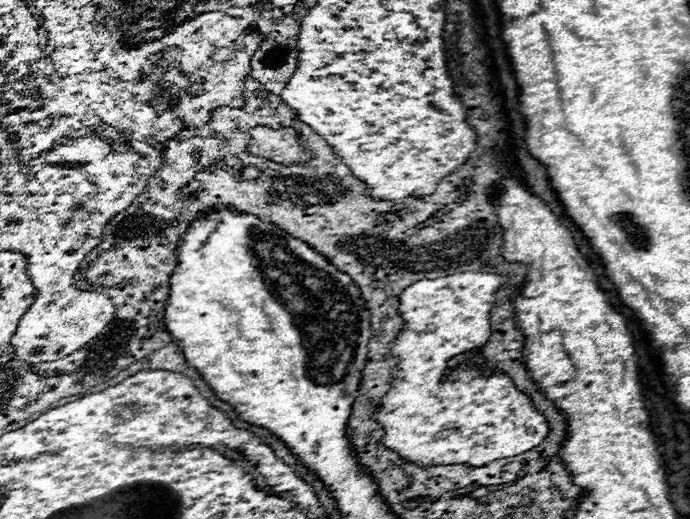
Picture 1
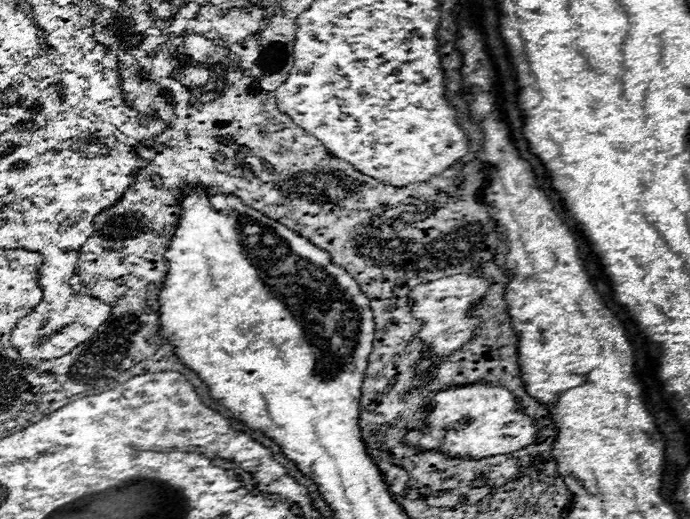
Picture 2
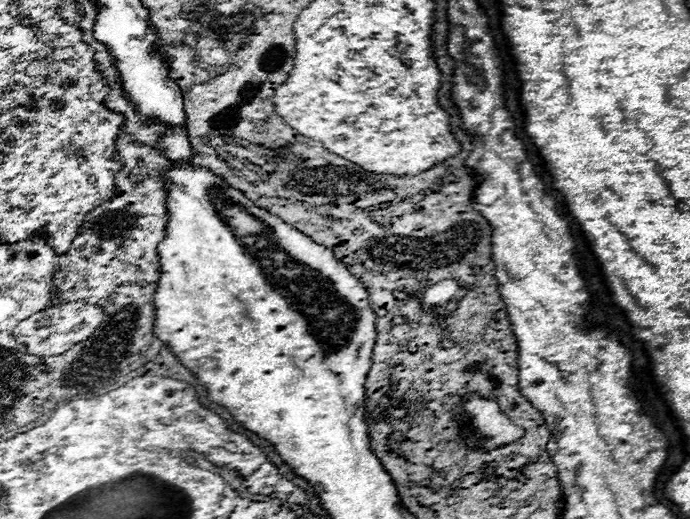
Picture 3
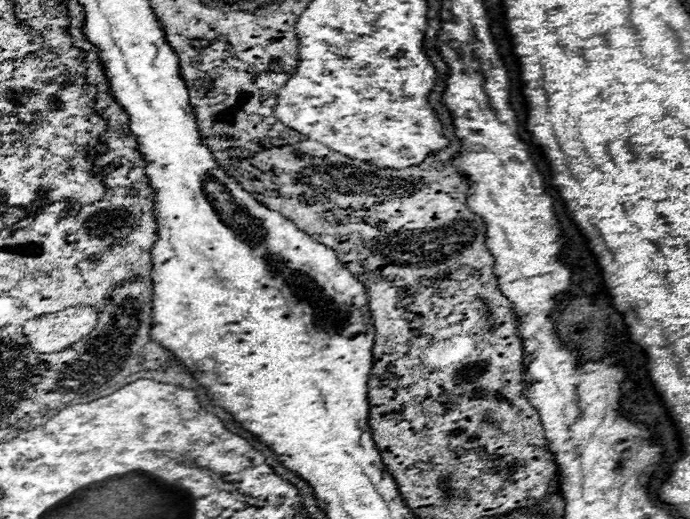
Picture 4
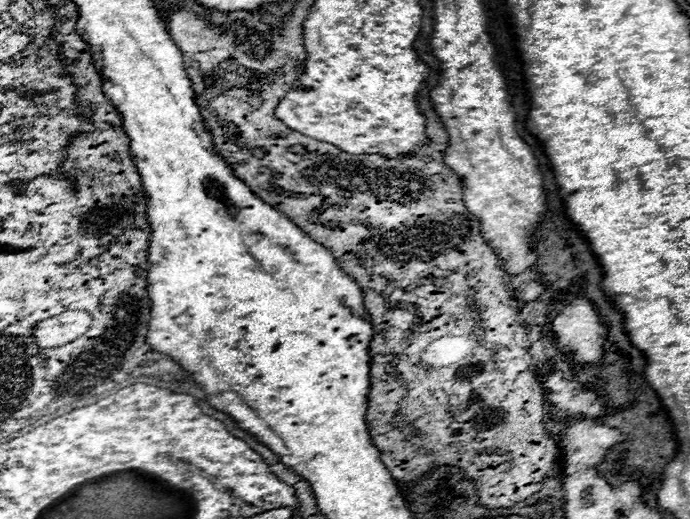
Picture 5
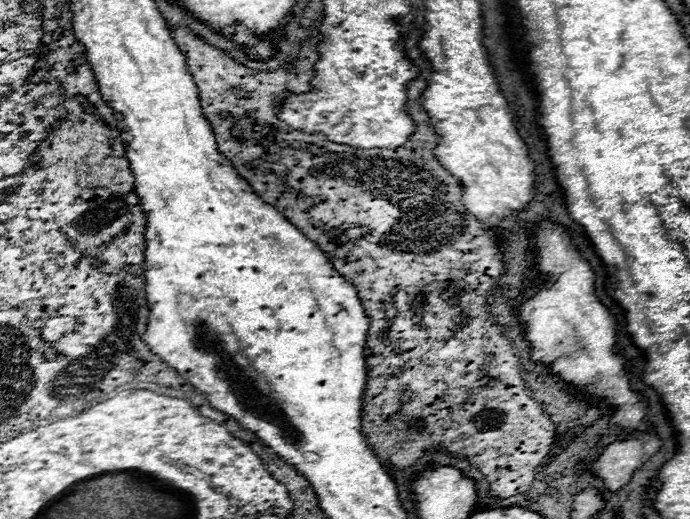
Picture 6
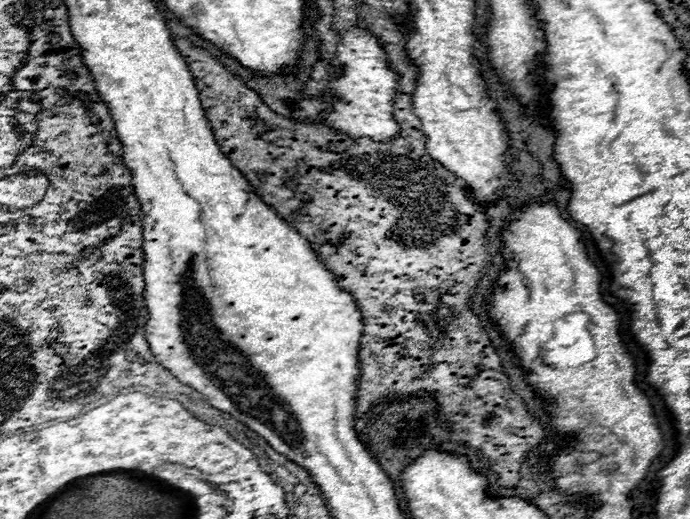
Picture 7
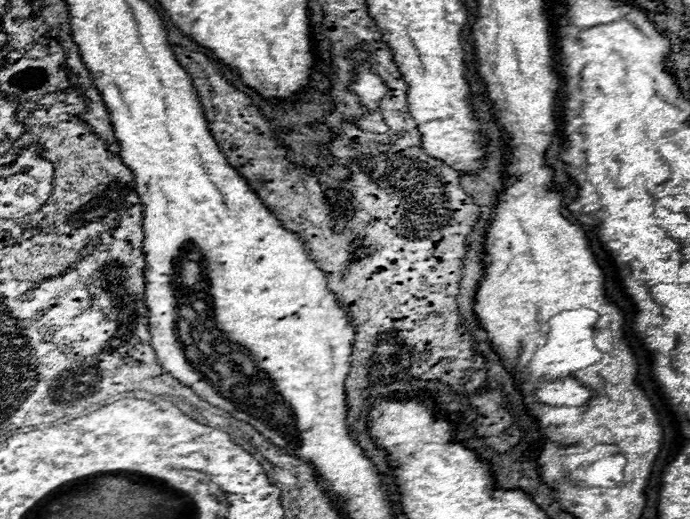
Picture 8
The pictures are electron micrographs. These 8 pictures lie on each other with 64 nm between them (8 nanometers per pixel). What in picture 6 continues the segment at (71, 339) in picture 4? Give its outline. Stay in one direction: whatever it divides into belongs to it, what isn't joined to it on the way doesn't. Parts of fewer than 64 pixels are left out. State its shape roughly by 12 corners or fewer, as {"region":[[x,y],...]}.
{"region":[[70,316],[50,318],[42,328],[42,338],[54,342],[74,328]]}

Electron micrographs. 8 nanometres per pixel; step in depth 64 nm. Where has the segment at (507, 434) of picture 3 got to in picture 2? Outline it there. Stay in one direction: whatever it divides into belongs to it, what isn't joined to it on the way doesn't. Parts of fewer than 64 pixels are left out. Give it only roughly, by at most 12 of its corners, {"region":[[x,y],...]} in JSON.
{"region":[[500,386],[430,394],[403,442],[448,456],[510,454],[536,440]]}

